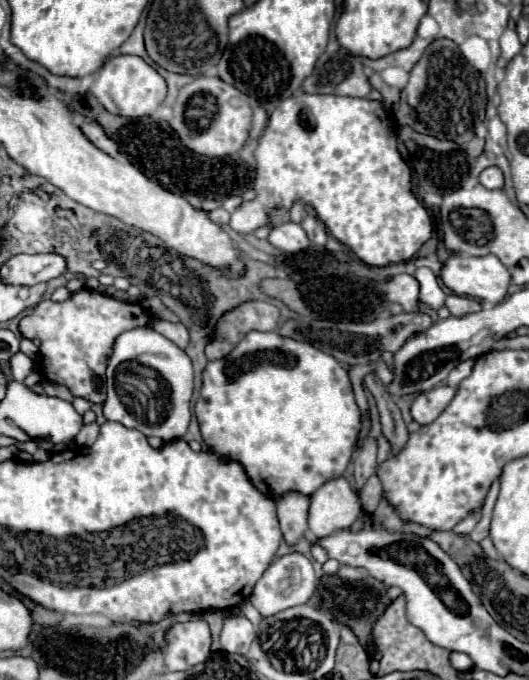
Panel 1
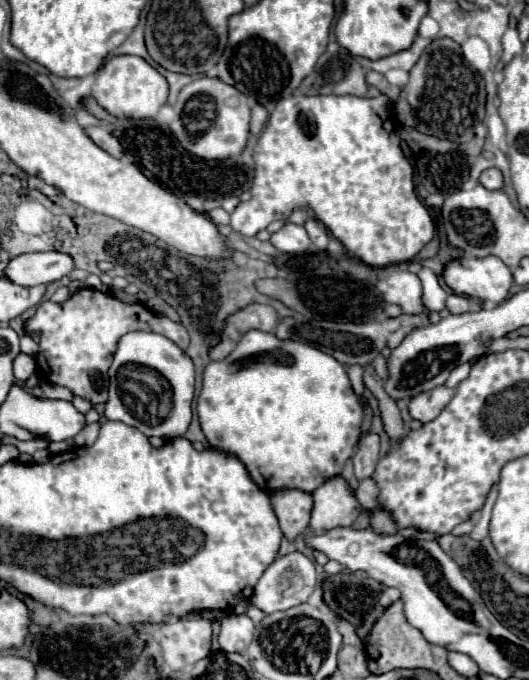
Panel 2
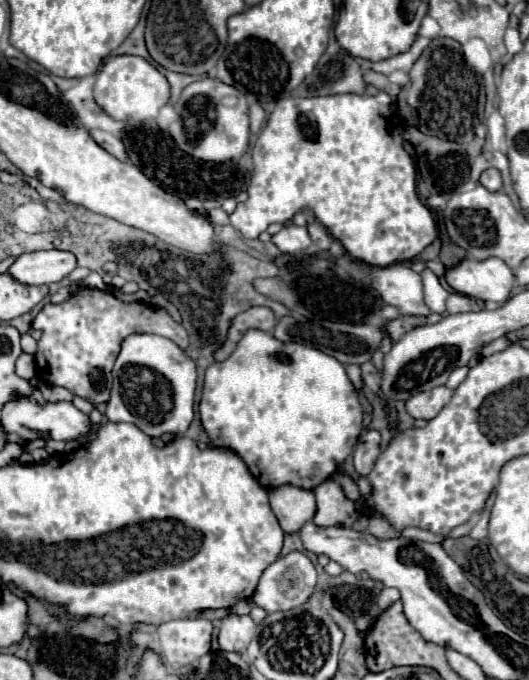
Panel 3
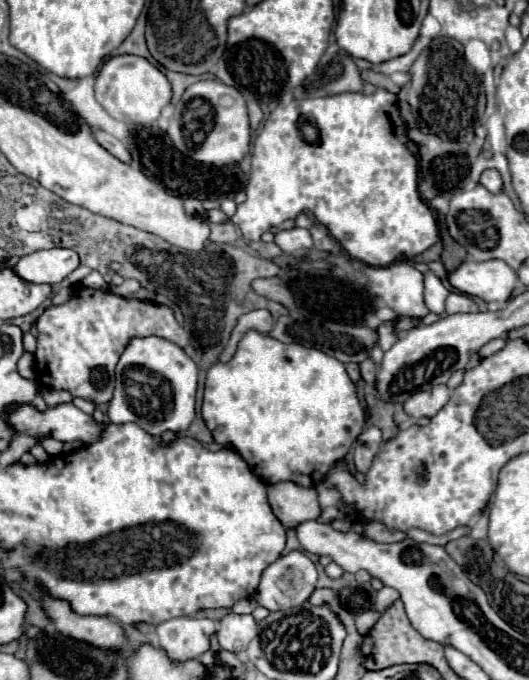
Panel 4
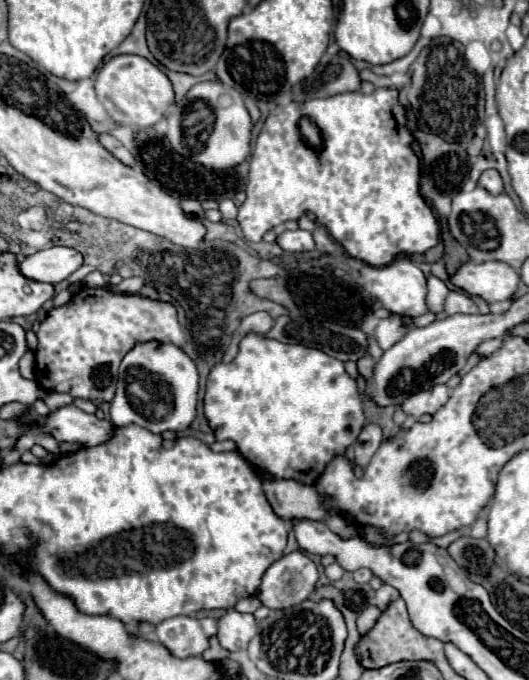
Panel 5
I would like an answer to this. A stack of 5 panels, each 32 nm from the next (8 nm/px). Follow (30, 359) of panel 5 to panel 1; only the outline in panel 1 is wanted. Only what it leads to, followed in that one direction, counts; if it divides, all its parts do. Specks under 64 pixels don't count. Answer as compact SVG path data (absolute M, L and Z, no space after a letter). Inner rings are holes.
M18 352L18 354L12 356L10 366L12 366L12 378L18 380L18 382L22 382L22 380L24 380L32 370L34 370L34 360L28 358L26 354Z

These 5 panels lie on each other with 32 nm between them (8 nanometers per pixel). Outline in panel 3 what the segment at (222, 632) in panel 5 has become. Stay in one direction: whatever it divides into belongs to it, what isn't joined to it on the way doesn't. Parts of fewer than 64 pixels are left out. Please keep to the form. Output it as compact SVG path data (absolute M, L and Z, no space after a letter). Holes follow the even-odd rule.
M228 614L226 618L220 620L218 642L220 642L220 648L240 654L240 652L246 652L254 634L256 634L256 624L250 616Z

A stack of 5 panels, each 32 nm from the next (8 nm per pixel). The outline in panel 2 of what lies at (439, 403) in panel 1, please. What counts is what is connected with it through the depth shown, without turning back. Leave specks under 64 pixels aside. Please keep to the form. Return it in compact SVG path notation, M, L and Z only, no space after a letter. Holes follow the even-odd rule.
M436 386L428 392L422 392L422 394L414 396L408 402L408 412L414 420L420 420L420 422L426 424L426 422L434 420L444 410L444 406L452 400L452 396L454 396L452 388Z

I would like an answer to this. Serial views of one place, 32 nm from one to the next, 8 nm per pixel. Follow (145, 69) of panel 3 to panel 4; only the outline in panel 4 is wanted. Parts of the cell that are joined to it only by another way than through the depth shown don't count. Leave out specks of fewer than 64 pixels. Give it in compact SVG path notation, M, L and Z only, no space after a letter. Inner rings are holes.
M114 56L96 74L96 100L104 110L126 124L152 124L158 120L164 106L172 100L172 86L168 78L142 56Z

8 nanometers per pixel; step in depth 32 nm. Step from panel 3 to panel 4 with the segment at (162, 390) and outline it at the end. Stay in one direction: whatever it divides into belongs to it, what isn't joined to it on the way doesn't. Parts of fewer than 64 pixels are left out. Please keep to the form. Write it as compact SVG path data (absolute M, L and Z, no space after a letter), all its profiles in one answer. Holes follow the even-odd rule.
M156 336L136 338L116 366L116 390L108 404L108 418L112 424L134 422L154 436L168 430L184 432L196 416L196 390L198 368L180 346Z

